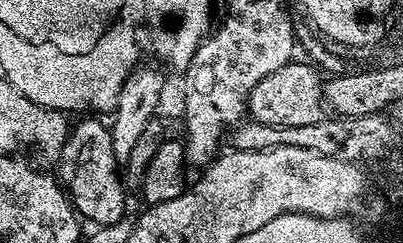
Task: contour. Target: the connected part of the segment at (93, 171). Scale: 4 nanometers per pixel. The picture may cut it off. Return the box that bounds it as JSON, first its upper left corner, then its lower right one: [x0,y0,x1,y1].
[57,117,129,227]

